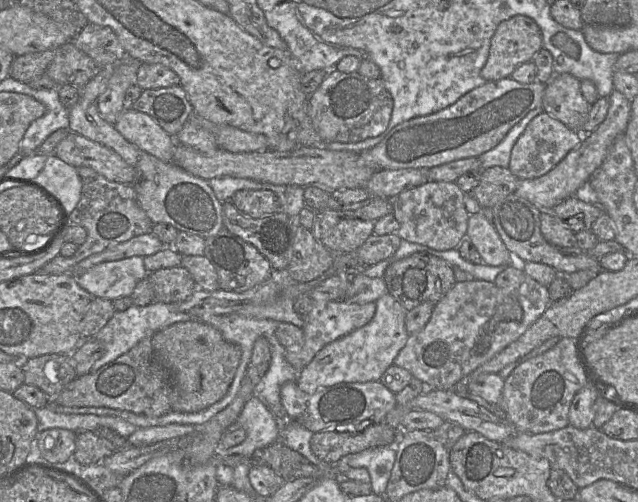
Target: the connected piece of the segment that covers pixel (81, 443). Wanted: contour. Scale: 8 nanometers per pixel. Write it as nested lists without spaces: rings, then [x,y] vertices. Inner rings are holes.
[[[84,431],[76,434],[74,461],[80,465],[101,463],[103,459],[116,451],[108,440],[96,432]]]

